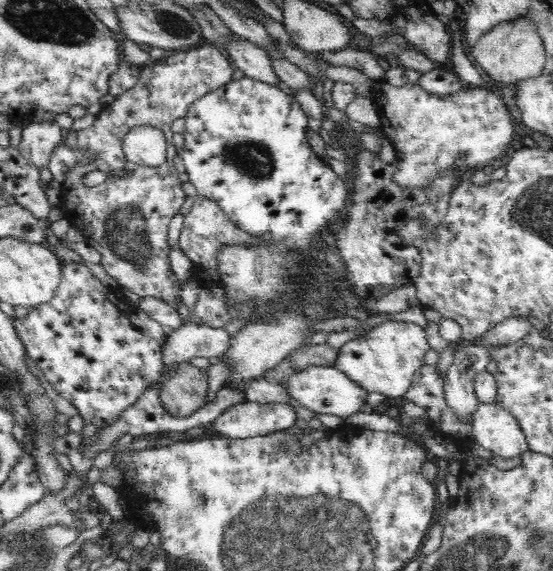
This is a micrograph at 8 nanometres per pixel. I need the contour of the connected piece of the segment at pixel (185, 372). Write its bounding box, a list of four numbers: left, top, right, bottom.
[160,362,209,420]

